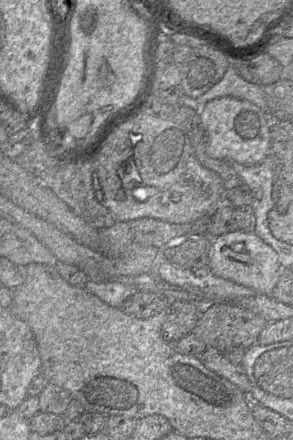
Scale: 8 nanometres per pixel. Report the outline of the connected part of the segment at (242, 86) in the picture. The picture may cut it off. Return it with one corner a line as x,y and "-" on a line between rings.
231,62
223,78
201,95
195,102
195,105
201,107
207,102
219,97
234,97
249,101
258,106
262,111
265,111
268,115
268,104
265,98
264,86
244,80
237,73
233,62

